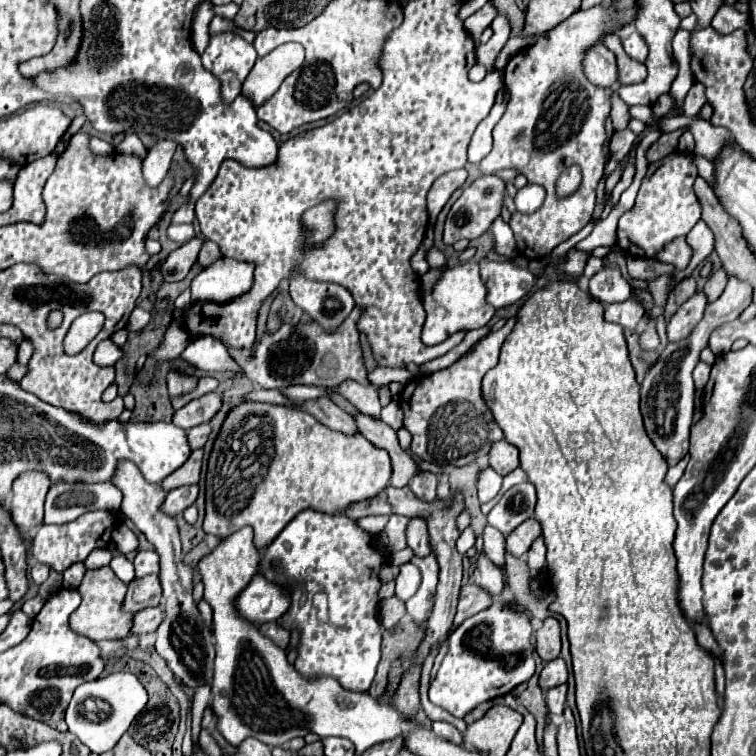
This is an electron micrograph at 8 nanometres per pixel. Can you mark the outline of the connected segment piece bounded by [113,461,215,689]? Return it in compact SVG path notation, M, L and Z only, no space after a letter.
M125 465L117 467L117 477L113 483L123 491L123 505L121 511L135 523L135 527L147 537L147 541L155 547L157 555L161 557L161 587L163 587L163 605L165 605L165 619L155 631L157 641L155 649L157 653L167 661L169 669L177 679L187 683L189 687L197 687L203 683L211 683L213 677L213 659L215 659L215 643L205 627L197 607L193 605L193 569L183 565L183 553L181 553L181 539L177 531L177 523L171 517L165 517L159 507L161 501L165 499L165 491L161 491L159 485L147 483L141 473L137 471L135 465Z

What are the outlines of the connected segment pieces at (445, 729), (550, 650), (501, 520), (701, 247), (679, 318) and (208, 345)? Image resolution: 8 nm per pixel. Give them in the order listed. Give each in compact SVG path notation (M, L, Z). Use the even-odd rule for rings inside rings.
M435 721L433 723L433 731L435 731L435 735L439 735L439 737L443 737L445 741L451 741L451 743L455 743L455 745L461 745L461 733L451 725L451 723L443 723L443 721Z
M547 617L543 625L535 633L537 639L537 653L543 661L551 661L561 651L561 639L559 639L559 623L555 617Z
M525 481L503 493L499 503L489 511L487 521L503 535L509 535L515 527L519 527L525 519L533 517L535 509L535 487Z
M699 221L699 223L691 229L691 233L687 235L687 243L693 247L693 259L691 259L685 270L674 273L673 281L671 282L673 287L684 278L691 276L693 270L699 266L699 263L715 249L715 237L713 237L713 231L709 231L709 227L707 227L705 221Z
M697 291L691 299L687 299L671 317L671 323L667 325L669 343L683 341L685 337L689 337L691 331L697 327L697 323L703 319L707 305L709 305L709 299L703 291Z
M197 337L191 339L187 349L181 353L181 361L187 365L205 371L205 373L215 373L215 371L239 371L241 367L229 357L227 349L213 337Z

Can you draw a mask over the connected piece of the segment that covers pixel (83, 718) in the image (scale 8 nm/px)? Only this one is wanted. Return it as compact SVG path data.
M111 673L107 677L79 685L65 711L65 723L93 753L101 755L115 747L121 735L129 729L131 721L147 705L147 691L133 673Z

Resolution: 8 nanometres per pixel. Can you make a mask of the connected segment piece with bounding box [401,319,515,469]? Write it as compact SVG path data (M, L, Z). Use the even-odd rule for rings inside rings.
M509 319L499 331L487 335L469 357L431 375L415 377L405 385L401 393L401 409L405 413L403 427L413 435L411 451L423 461L447 469L461 467L487 455L491 443L503 439L503 431L493 421L485 401L481 399L481 379L493 365L497 365L499 349L511 333L513 323L515 319Z

